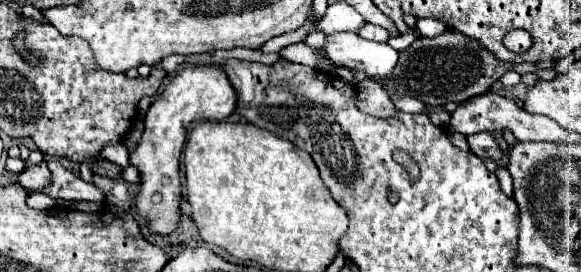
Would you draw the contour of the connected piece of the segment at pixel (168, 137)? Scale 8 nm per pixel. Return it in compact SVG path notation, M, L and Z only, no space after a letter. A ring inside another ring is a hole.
M190 66L180 70L164 88L144 116L144 134L130 152L130 164L138 166L140 190L136 192L136 210L154 234L172 234L180 224L180 156L186 132L198 120L224 120L236 108L236 92L220 66Z

